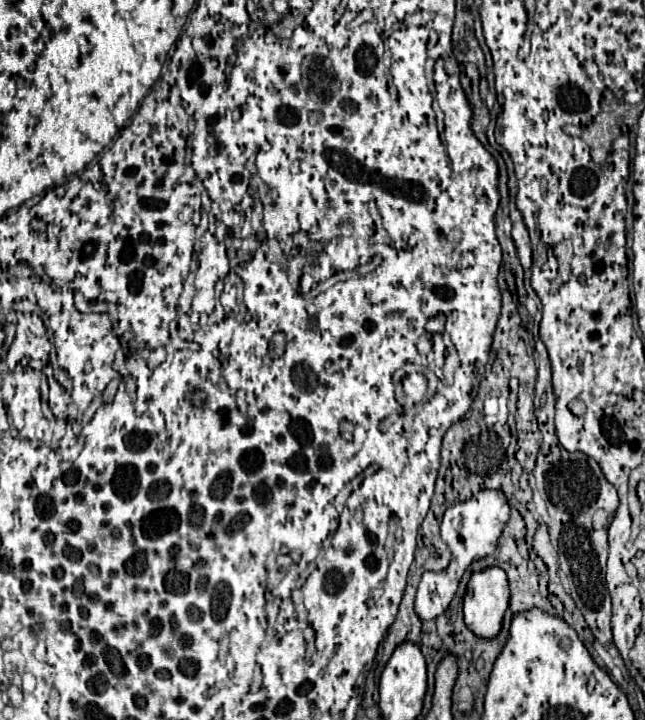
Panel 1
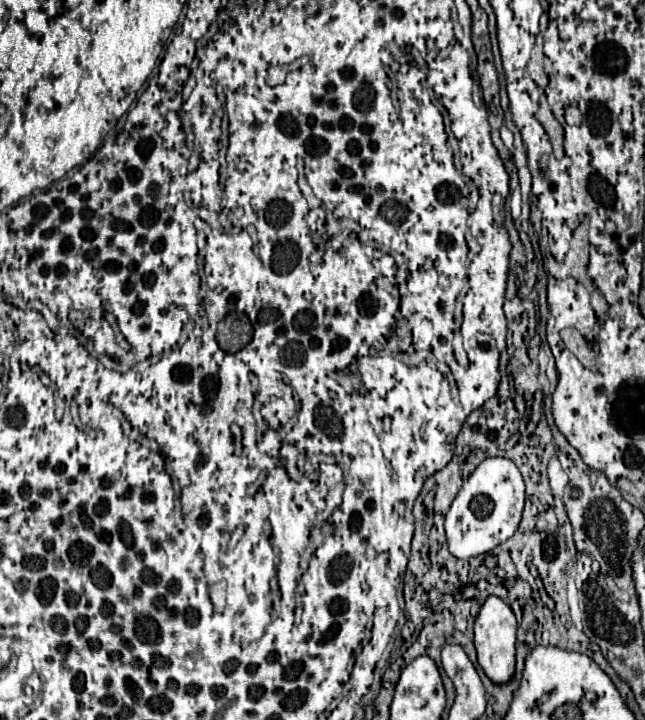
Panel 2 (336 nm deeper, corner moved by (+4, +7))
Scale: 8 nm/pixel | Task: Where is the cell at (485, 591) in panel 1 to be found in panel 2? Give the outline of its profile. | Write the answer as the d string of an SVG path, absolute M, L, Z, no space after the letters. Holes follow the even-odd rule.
M489 596L475 620L475 648L479 666L495 684L507 684L515 674L515 632L517 622L513 610L497 596Z

